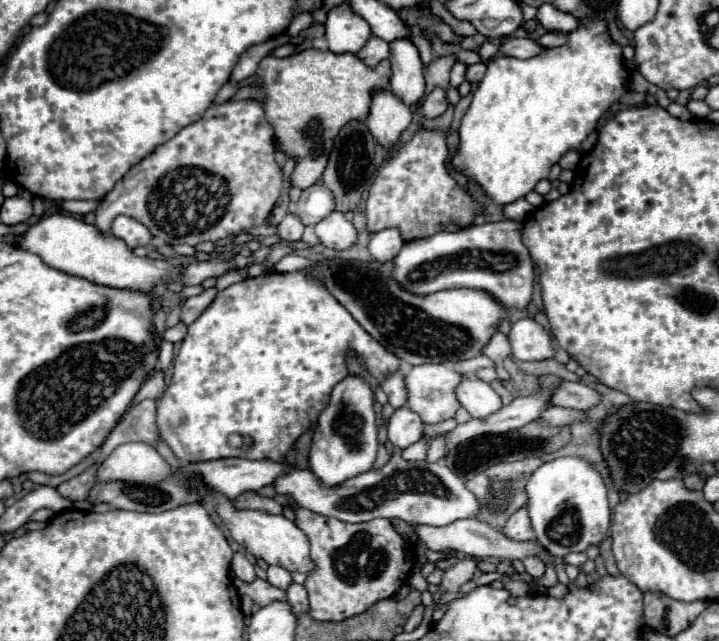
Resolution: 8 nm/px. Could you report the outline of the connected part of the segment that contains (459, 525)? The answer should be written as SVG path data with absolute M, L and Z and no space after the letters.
M462 519L462 521L454 521L450 525L444 527L430 527L430 525L412 525L414 533L418 535L418 539L432 551L444 551L444 549L454 549L458 553L476 557L476 559L504 559L504 561L514 561L514 559L524 559L528 555L538 555L544 563L550 563L550 553L542 551L540 545L532 543L532 541L510 541L510 537L506 537L502 531L478 521L478 519Z

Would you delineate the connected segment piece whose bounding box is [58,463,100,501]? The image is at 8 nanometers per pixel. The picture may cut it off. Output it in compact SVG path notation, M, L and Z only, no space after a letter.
M96 463L96 465L88 467L84 473L72 477L70 481L64 481L62 485L58 485L60 495L66 497L66 499L70 499L70 501L82 501L88 495L88 491L94 487L94 483L96 483L96 471L98 471L98 467L100 465Z

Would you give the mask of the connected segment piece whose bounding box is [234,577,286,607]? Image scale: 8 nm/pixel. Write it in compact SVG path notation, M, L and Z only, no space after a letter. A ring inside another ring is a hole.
M256 577L254 581L250 583L244 583L244 581L234 581L240 595L248 595L252 601L256 601L260 607L264 605L270 605L274 601L286 601L286 591L284 589L278 589L274 585L270 585L266 579L260 579Z

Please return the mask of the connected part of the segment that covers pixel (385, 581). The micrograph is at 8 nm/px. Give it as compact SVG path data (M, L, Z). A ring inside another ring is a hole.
M290 495L286 497L288 505L292 507L296 519L296 527L302 529L310 541L310 559L314 561L314 569L306 575L306 589L308 589L308 615L314 621L344 621L358 613L364 613L374 603L392 597L412 575L414 569L414 551L410 545L394 531L388 519L374 519L368 523L344 523L334 517L324 517L310 509L302 509Z

